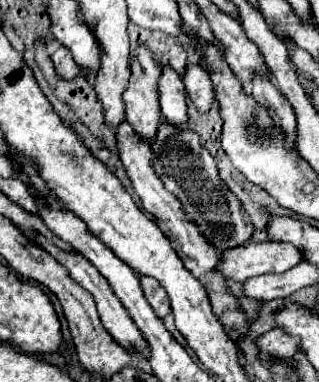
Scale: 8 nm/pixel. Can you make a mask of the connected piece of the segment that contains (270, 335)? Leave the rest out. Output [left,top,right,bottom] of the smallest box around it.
[255,328,299,358]

